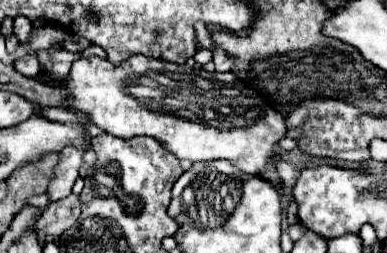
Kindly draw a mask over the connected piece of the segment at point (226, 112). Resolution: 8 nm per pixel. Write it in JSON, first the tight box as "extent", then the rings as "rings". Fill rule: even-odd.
{"extent":[40,55,286,175],"rings":[[[132,55],[116,67],[100,57],[82,57],[72,63],[72,69],[64,79],[56,79],[46,73],[42,73],[40,79],[50,87],[64,89],[66,103],[62,103],[62,107],[74,113],[88,115],[92,123],[98,125],[102,131],[124,139],[132,139],[136,135],[154,137],[166,151],[174,153],[178,159],[228,159],[240,171],[258,175],[264,173],[266,167],[270,167],[270,159],[276,155],[276,141],[286,135],[282,115],[278,115],[278,111],[274,111],[270,105],[264,105],[262,97],[256,97],[256,91],[250,91],[250,87],[238,83],[238,79],[234,79],[234,73],[208,73],[200,67],[188,67],[186,63],[176,65],[146,55]]]}

